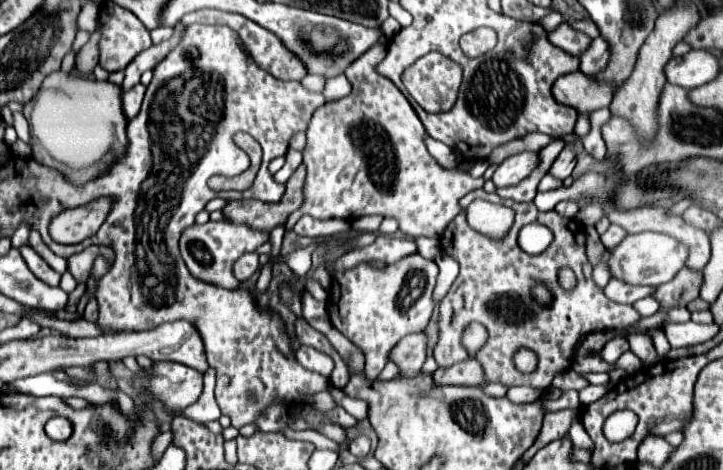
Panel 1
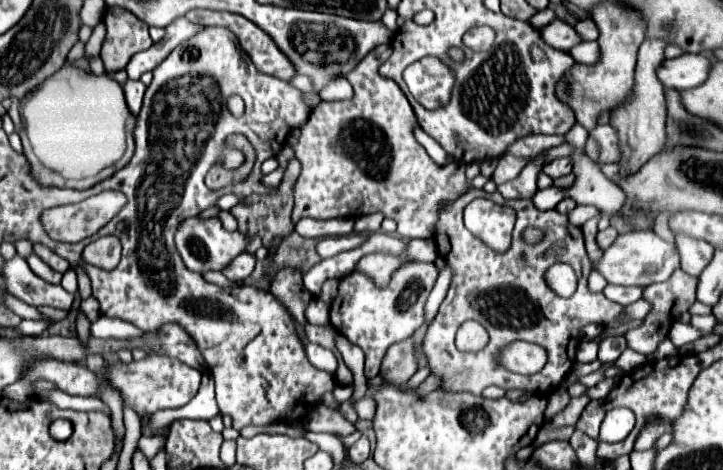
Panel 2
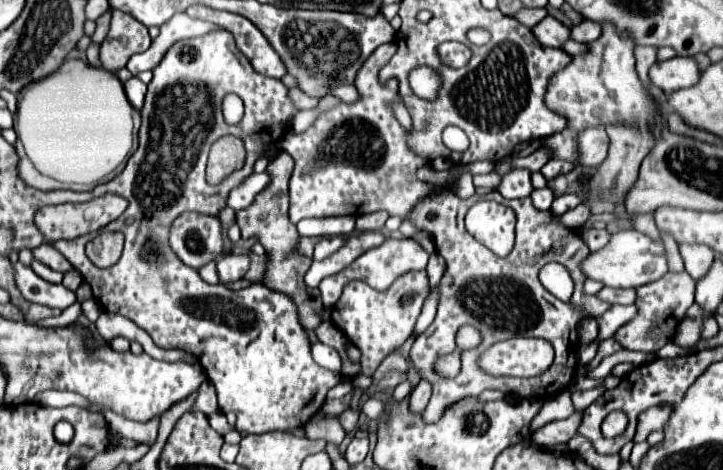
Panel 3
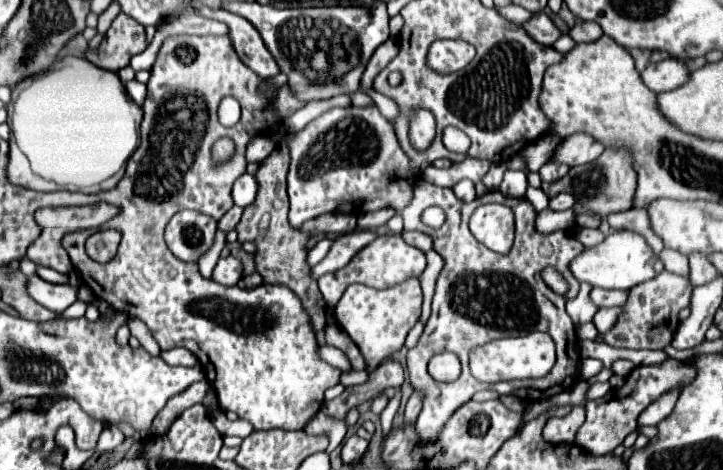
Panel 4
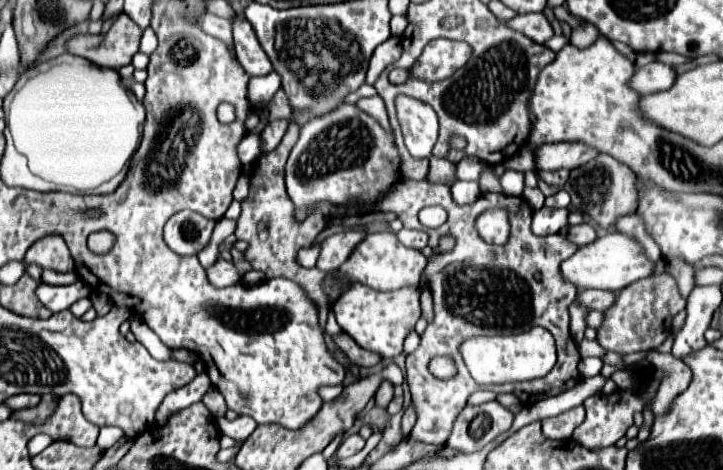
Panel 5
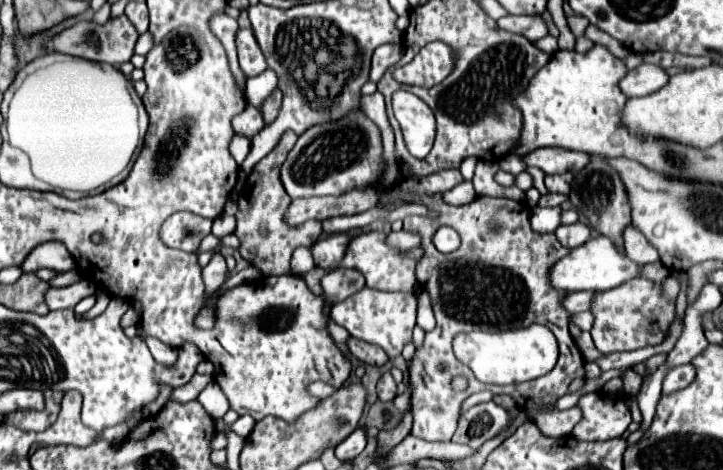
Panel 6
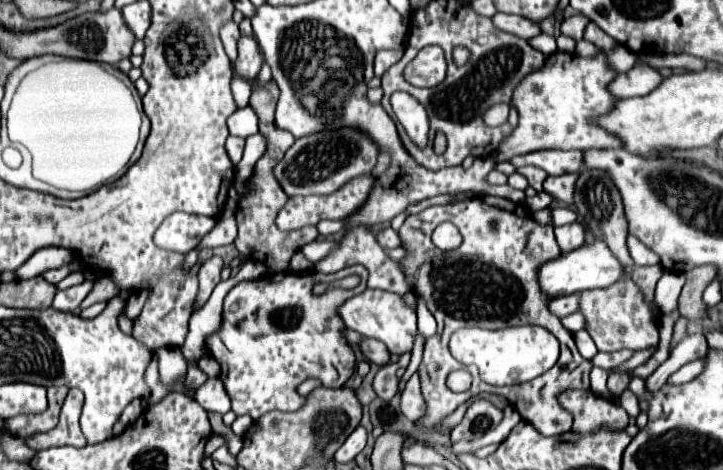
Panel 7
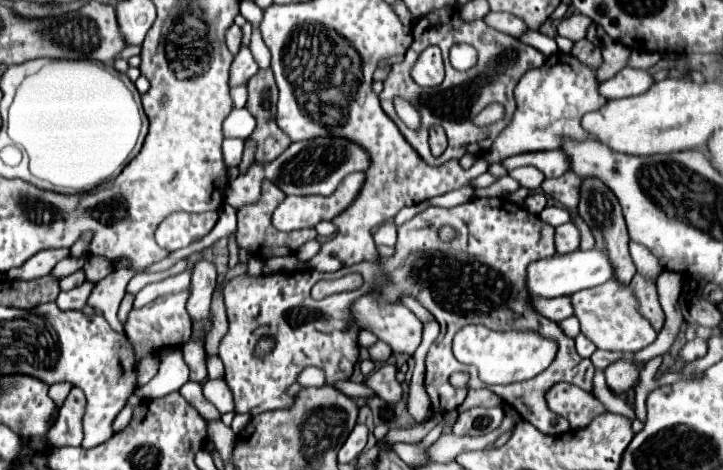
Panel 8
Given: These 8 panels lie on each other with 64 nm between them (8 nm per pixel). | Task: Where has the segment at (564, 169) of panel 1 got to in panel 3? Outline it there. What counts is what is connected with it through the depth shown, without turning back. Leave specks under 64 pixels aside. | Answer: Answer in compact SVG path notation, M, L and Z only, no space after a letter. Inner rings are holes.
M554 158L554 160L550 160L550 162L548 162L540 172L544 174L544 178L546 178L546 180L554 180L556 176L564 174L564 162L562 162L562 160L558 160L558 158Z

